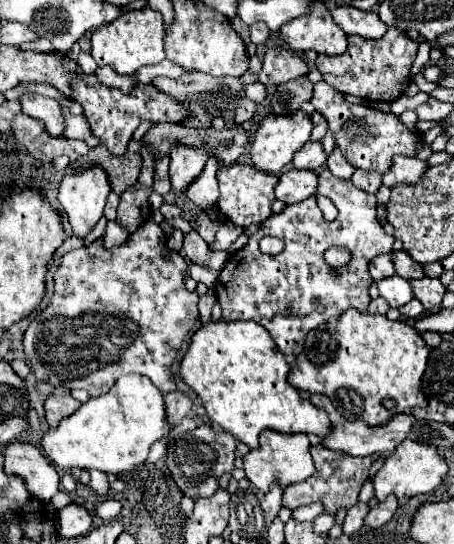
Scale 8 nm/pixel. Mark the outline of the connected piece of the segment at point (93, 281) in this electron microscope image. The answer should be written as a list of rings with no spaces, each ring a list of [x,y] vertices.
[[[147,221],[129,235],[125,245],[105,249],[101,245],[103,241],[95,239],[91,245],[63,255],[55,273],[55,295],[47,309],[31,321],[23,337],[27,361],[39,381],[67,389],[99,387],[89,391],[91,397],[99,397],[107,393],[103,387],[111,389],[115,377],[121,377],[123,373],[141,373],[149,377],[163,395],[175,391],[171,365],[179,353],[183,337],[199,317],[199,295],[185,289],[183,279],[187,263],[179,253],[167,251],[165,239],[163,229],[157,223]]]

